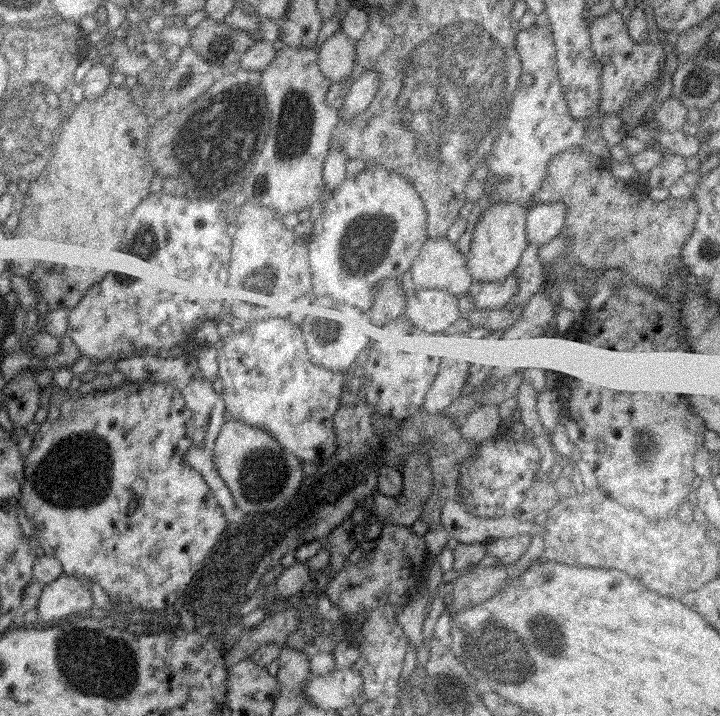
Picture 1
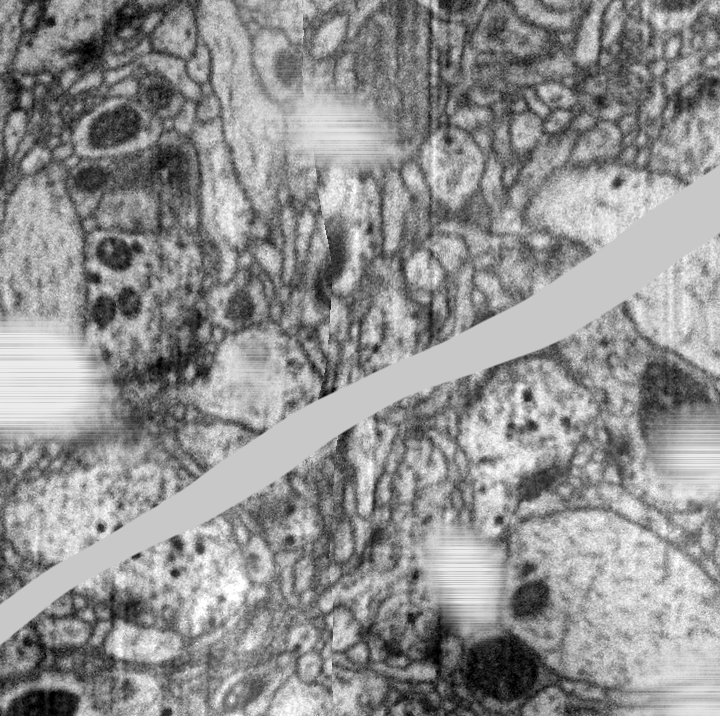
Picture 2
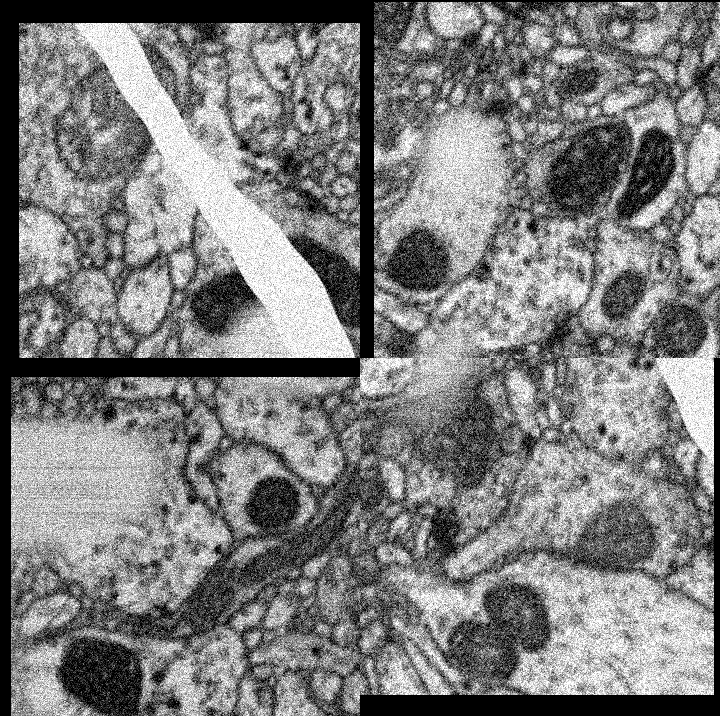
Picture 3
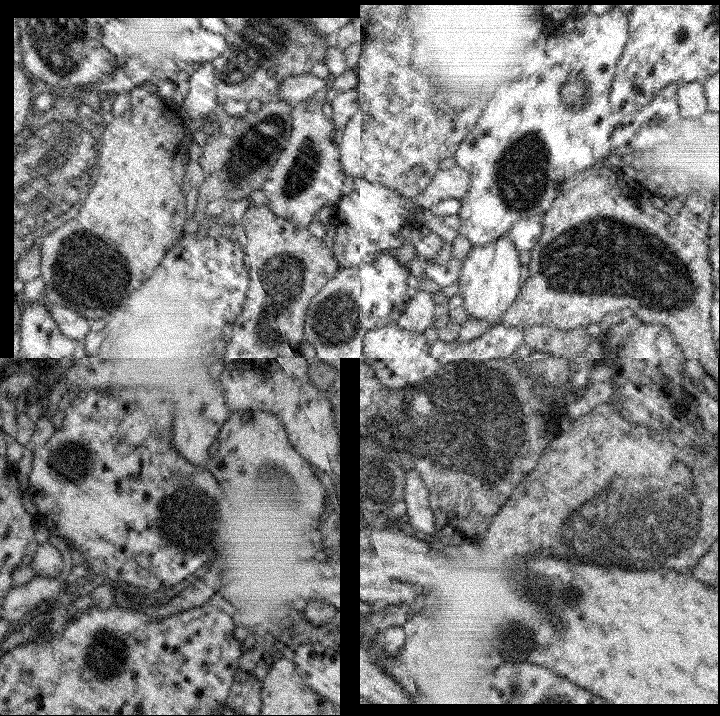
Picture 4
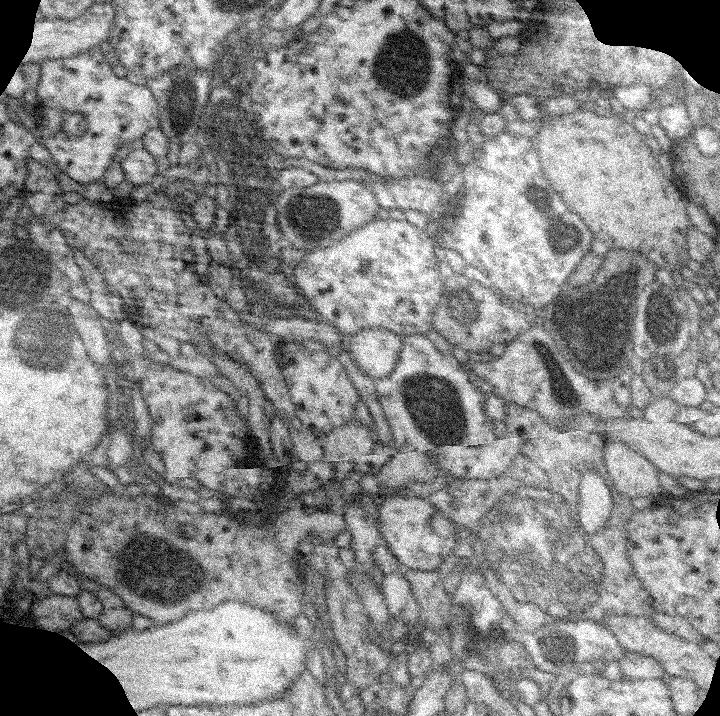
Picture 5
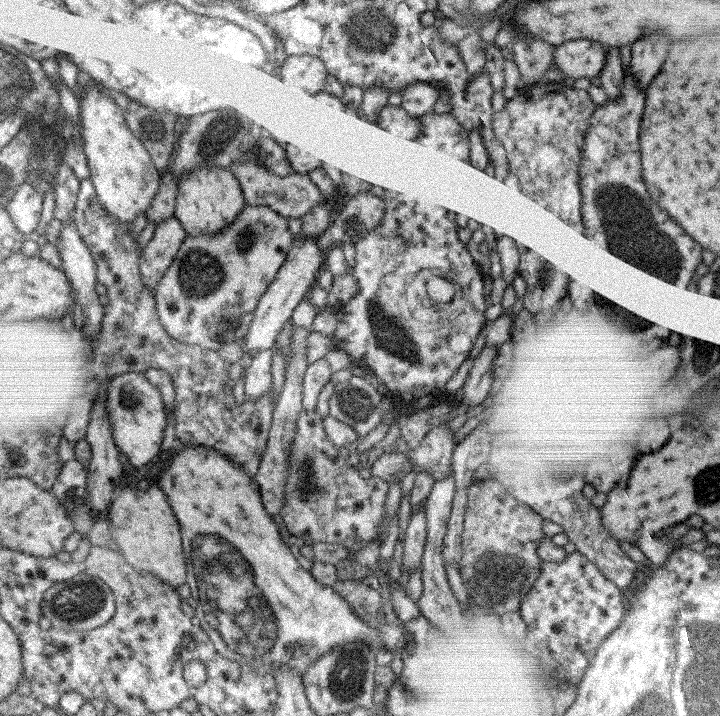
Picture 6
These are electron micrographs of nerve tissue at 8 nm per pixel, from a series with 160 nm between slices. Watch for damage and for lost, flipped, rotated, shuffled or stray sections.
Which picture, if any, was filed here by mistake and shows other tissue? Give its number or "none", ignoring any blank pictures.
6

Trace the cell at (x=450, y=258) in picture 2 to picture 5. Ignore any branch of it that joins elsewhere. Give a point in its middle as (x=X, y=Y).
(x=410, y=462)

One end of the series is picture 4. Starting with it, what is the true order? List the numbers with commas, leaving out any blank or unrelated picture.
4, 3, 1, 5, 2

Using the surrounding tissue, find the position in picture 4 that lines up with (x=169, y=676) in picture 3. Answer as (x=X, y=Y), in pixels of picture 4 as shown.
(x=161, y=655)

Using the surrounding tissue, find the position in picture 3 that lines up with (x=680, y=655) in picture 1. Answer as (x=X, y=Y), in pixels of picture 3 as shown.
(x=659, y=633)

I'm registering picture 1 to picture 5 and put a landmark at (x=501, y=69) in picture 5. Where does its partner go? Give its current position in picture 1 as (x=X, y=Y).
(x=29, y=381)

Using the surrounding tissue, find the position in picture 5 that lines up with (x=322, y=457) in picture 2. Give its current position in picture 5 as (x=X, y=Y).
(x=325, y=279)

